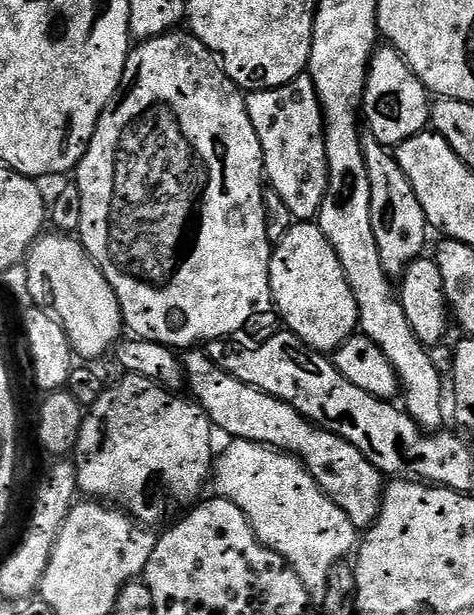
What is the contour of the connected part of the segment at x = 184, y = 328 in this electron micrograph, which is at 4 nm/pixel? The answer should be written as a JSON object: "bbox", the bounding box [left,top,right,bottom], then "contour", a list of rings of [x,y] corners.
{"bbox":[73,31,273,350],"contour":[[[172,31],[159,37],[136,44],[127,55],[125,71],[119,78],[119,92],[99,116],[97,127],[91,136],[85,155],[79,160],[73,177],[81,195],[80,223],[77,228],[78,240],[95,260],[95,266],[103,272],[105,279],[113,287],[123,312],[123,324],[132,329],[140,341],[159,341],[176,350],[198,346],[208,341],[231,339],[239,333],[258,313],[272,312],[271,280],[269,267],[273,242],[267,238],[267,216],[263,206],[265,174],[263,172],[263,152],[253,131],[253,123],[247,114],[247,99],[244,90],[229,79],[214,53],[211,53],[191,32]]]}

